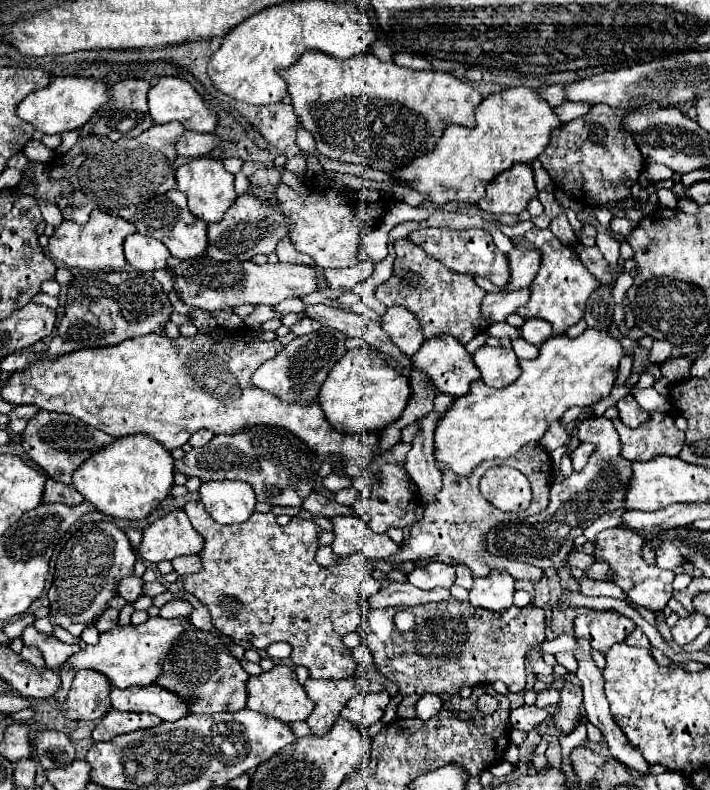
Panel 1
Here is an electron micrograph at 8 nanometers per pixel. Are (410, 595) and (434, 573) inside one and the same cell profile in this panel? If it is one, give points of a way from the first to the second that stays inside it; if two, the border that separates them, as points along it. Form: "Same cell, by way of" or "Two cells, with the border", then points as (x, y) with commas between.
Two cells, with the border (407, 581), (408, 583), (411, 583), (412, 585), (415, 585), (416, 587), (425, 590), (435, 588), (450, 588)

